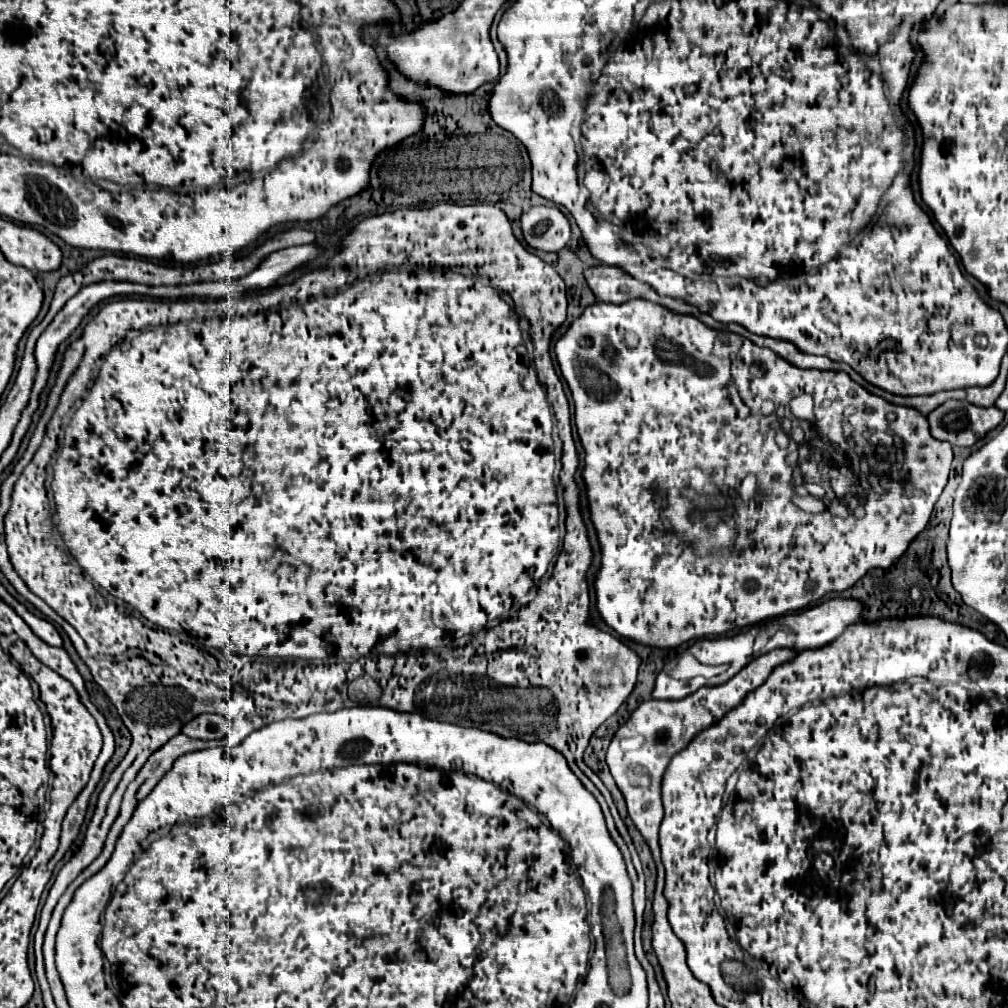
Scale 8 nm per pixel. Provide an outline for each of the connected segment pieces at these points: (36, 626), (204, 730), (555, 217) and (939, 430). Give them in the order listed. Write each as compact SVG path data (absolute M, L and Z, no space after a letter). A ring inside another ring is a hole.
M7 592L7 596L1 596L1 600L5 600L5 604L7 606L11 606L23 620L25 620L25 624L31 628L31 632L37 636L37 638L41 638L45 644L49 644L49 646L55 646L55 648L59 648L61 644L63 644L63 640L61 640L61 636L59 636L59 632L55 630L55 626L51 624L51 622L47 622L47 620L43 620L43 618L37 618L37 616L33 616L23 604L19 604L9 592Z
M201 714L201 716L193 718L189 724L185 724L185 728L181 732L185 736L197 738L197 740L221 740L229 734L229 730L231 730L231 726L225 716Z
M535 206L523 212L521 232L531 248L559 252L571 238L569 220L555 206Z
M947 400L929 412L927 420L933 438L947 440L953 446L973 446L1003 422L1003 412L995 406L981 408L969 402Z

